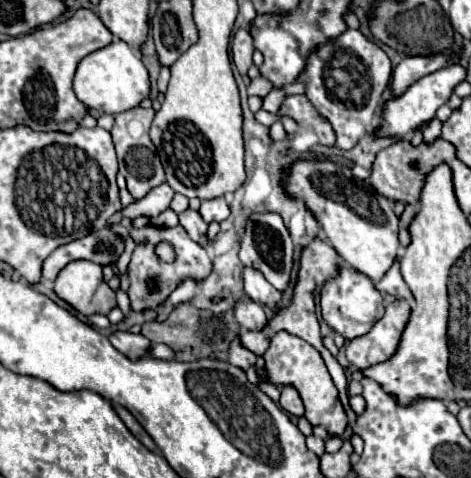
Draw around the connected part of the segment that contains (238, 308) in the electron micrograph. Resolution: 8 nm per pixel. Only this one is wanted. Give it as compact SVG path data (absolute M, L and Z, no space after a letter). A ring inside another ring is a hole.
M246 298L246 300L238 300L234 304L234 316L238 320L238 324L246 330L260 330L264 328L264 324L268 322L264 310L260 304L256 304L254 300Z

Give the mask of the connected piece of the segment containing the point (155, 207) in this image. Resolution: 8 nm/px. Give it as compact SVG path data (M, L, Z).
M168 182L152 188L142 200L136 200L134 204L122 208L122 214L126 218L136 218L136 216L148 216L148 218L154 218L158 216L160 212L164 212L170 202L172 202L172 196L174 196L174 190L168 186Z

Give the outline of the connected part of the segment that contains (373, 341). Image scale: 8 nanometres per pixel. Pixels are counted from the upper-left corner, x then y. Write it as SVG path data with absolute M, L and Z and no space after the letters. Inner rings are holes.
M406 300L390 302L386 306L384 316L374 324L374 328L368 334L348 342L346 346L348 362L358 370L366 370L374 364L388 360L398 346L400 334L408 318L410 318L410 306Z

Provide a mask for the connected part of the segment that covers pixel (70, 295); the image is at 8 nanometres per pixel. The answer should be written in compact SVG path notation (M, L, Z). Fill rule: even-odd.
M74 260L72 264L66 264L54 282L54 292L84 316L96 312L108 314L116 306L116 294L108 288L108 284L104 284L102 268L98 264L92 264L90 260Z

